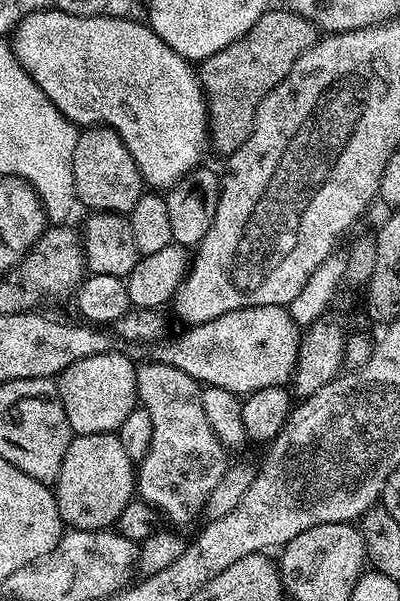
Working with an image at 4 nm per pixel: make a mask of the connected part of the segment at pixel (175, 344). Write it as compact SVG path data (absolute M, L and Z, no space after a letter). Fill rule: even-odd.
M248 306L228 310L220 318L187 327L179 336L149 345L149 359L155 364L168 364L184 370L202 386L220 386L220 390L235 392L245 398L251 392L268 386L289 385L298 362L300 328L290 316L289 307Z

